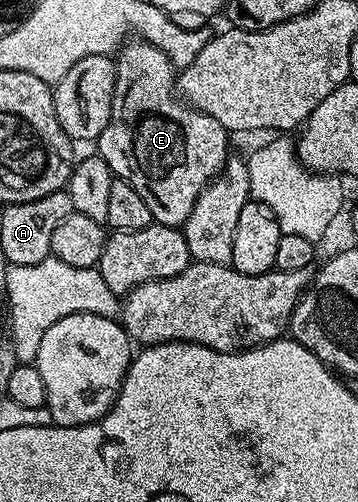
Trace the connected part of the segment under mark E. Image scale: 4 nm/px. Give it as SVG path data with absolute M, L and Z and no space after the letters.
M142 38L128 39L126 43L118 49L117 59L115 60L113 106L109 114L109 122L97 141L97 147L99 147L97 148L97 152L98 155L103 157L103 161L109 165L111 171L115 173L118 179L125 181L126 184L131 184L133 190L137 190L137 194L141 194L141 198L145 198L145 206L149 206L151 219L154 223L164 224L170 228L179 228L186 222L189 218L189 214L193 210L193 206L197 202L197 198L201 192L205 190L207 183L223 169L223 165L226 164L229 159L229 153L227 153L227 139L229 139L228 130L225 126L221 126L221 122L217 122L217 118L209 118L209 114L197 111L196 108L192 108L190 104L181 99L177 91L177 69L171 64L170 58L168 58L162 50L158 49L155 45L151 45L150 42Z

